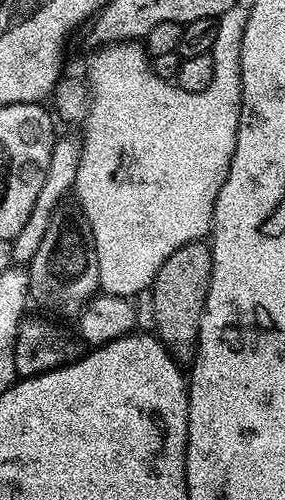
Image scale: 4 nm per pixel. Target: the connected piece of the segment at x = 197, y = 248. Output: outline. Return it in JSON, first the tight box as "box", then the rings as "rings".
{"box":[151,241,213,364],"rings":[[[208,241],[183,244],[183,248],[167,256],[153,281],[151,295],[153,294],[153,322],[157,325],[155,333],[178,364],[192,363],[197,356],[199,328],[207,304],[212,267],[213,252]]]}

